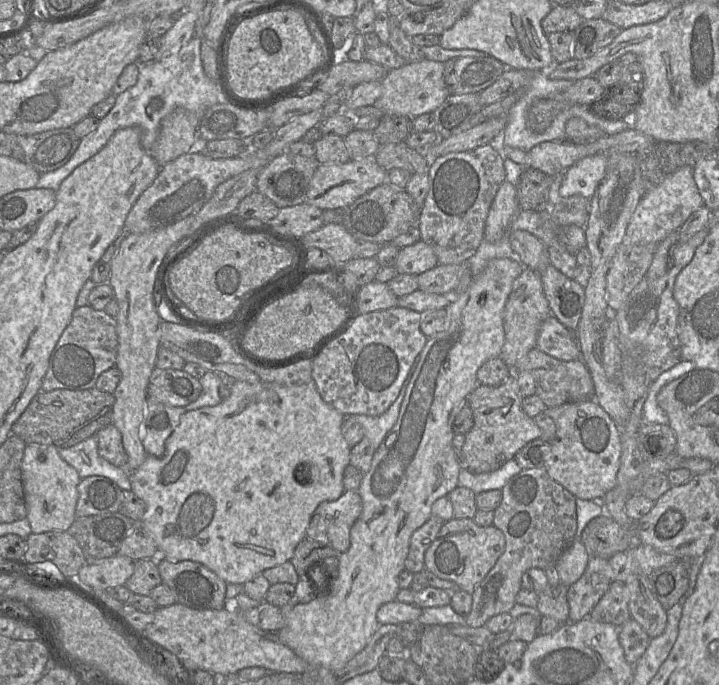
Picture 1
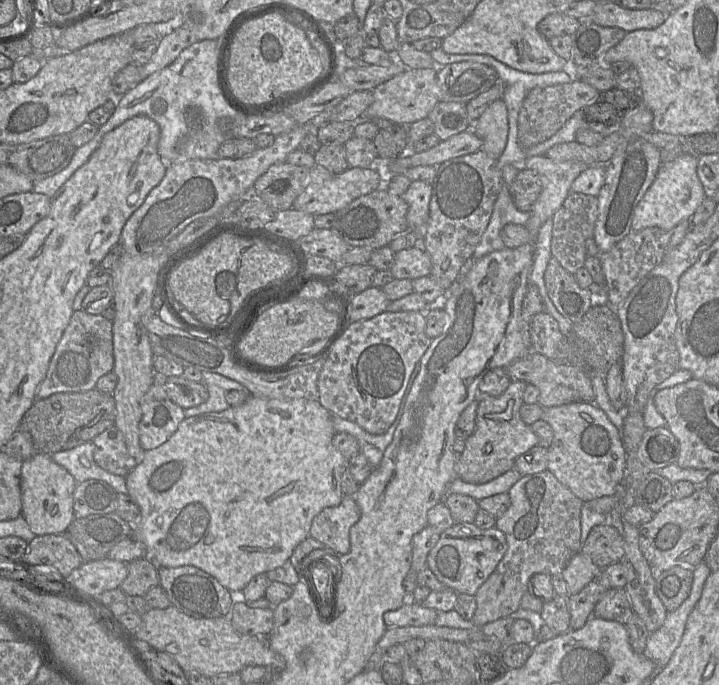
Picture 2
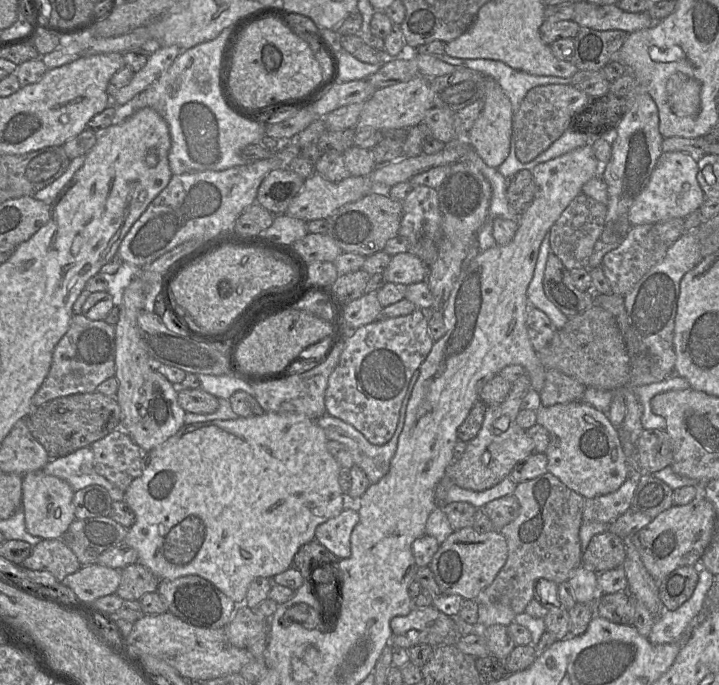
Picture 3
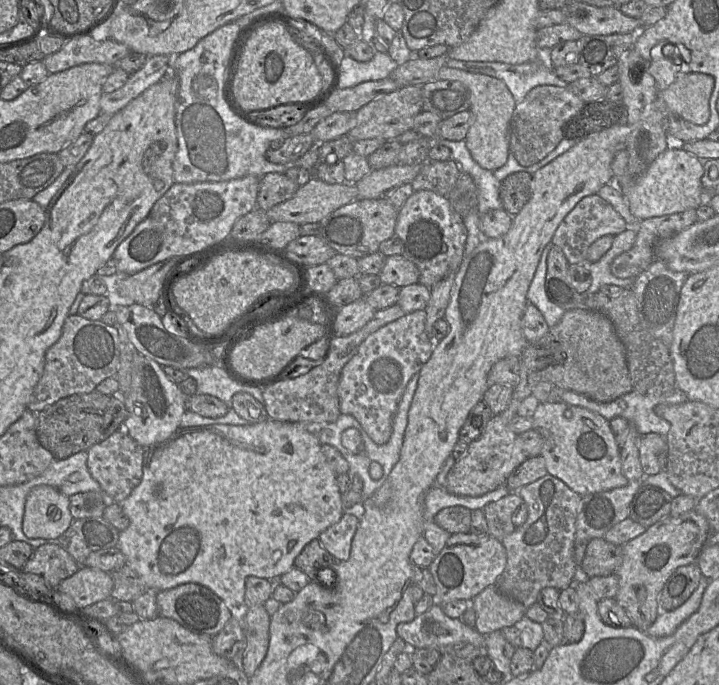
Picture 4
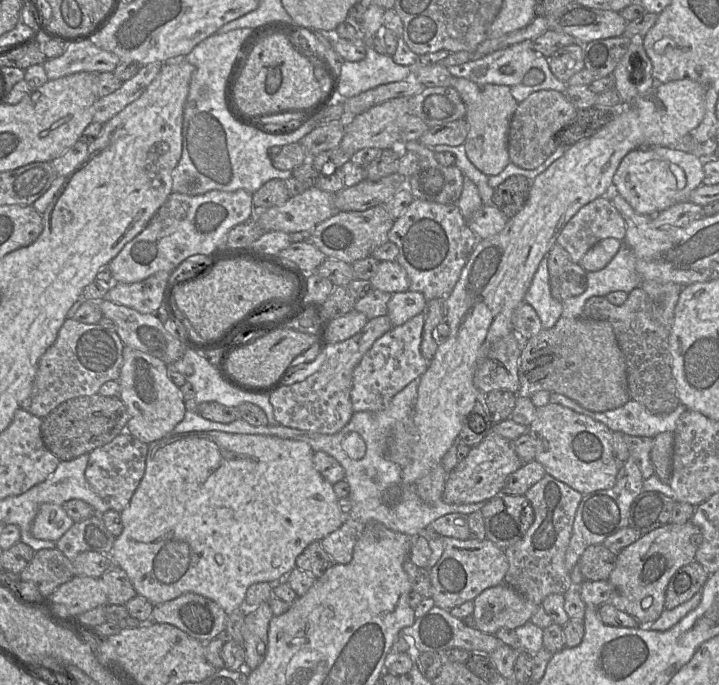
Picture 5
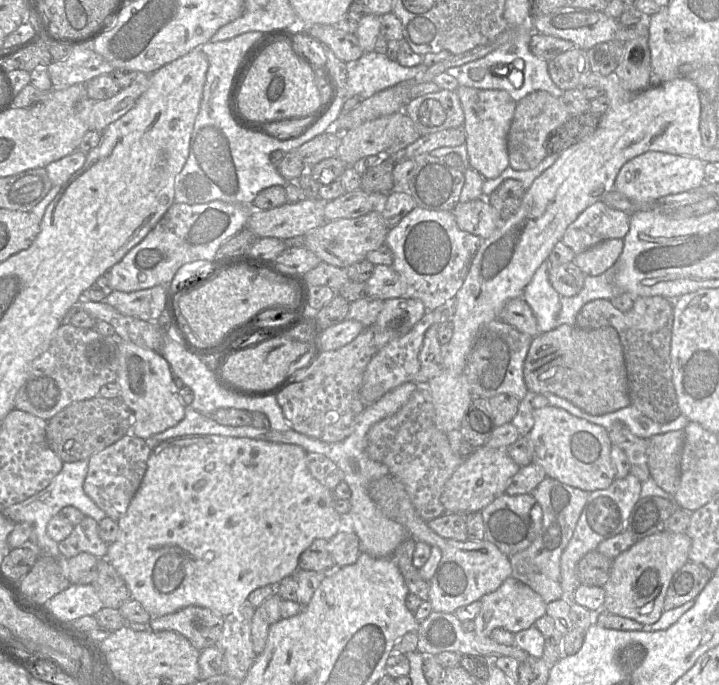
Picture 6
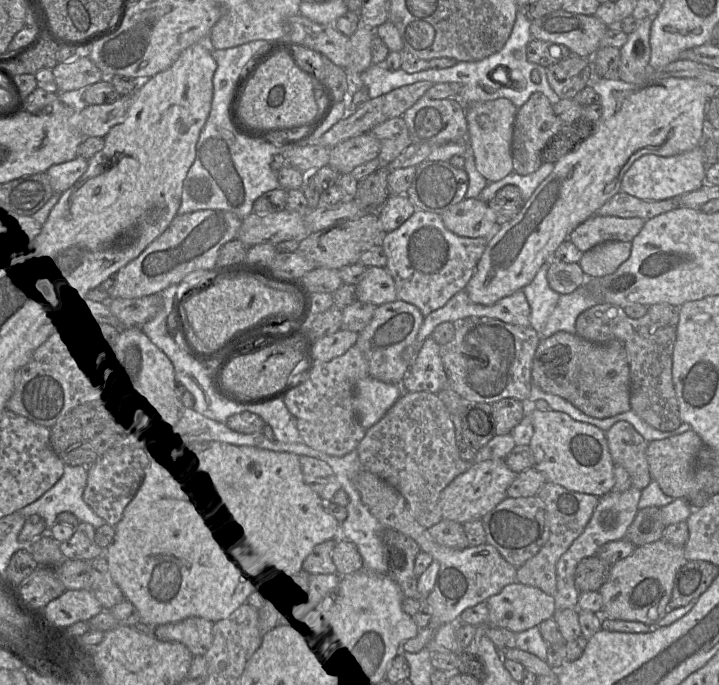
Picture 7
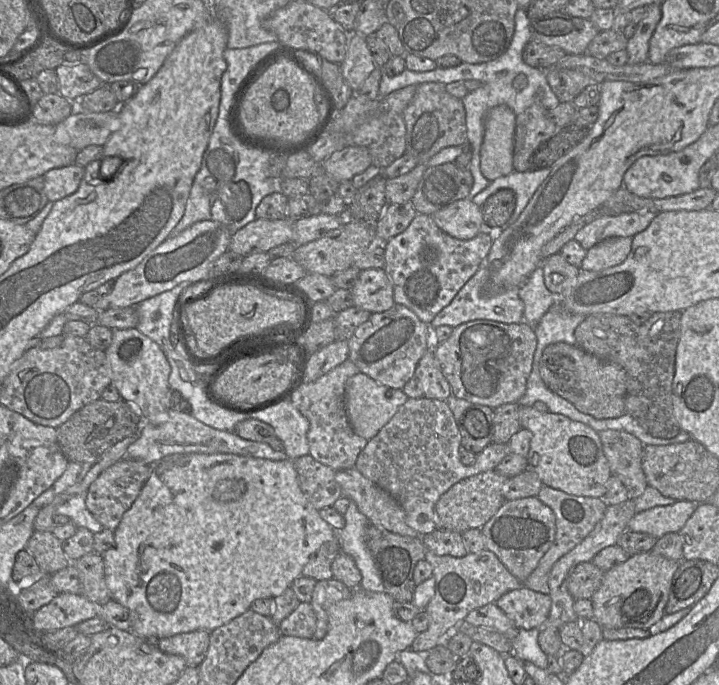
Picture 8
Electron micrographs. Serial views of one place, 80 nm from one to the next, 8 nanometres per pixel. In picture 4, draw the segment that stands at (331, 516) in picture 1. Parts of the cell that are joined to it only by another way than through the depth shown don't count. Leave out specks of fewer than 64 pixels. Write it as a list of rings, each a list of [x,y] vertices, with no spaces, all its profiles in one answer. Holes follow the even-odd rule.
[[[347,510],[339,522],[328,527],[318,537],[323,547],[337,560],[350,558],[351,542],[359,523],[359,510]]]

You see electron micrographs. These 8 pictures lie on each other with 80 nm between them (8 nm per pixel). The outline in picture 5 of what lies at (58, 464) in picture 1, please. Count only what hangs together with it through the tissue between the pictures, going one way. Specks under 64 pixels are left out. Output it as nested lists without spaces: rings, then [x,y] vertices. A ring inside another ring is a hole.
[[[44,503],[32,522],[31,533],[36,539],[57,542],[73,523],[62,505]]]

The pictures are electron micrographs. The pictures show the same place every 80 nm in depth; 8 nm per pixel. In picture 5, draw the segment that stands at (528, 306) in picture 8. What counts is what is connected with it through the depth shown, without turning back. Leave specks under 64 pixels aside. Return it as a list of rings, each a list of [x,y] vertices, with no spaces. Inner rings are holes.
[[[549,253],[541,260],[524,296],[524,302],[531,305],[536,311],[543,330],[553,327],[563,311],[562,303],[554,299],[550,292],[548,256]]]

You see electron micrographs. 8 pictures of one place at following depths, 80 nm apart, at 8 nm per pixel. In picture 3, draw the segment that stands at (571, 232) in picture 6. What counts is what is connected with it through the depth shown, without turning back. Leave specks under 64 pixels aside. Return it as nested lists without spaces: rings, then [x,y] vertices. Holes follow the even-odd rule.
[[[580,193],[562,212],[549,231],[551,252],[554,253],[568,269],[587,269],[594,245],[600,239],[604,228],[607,206]]]

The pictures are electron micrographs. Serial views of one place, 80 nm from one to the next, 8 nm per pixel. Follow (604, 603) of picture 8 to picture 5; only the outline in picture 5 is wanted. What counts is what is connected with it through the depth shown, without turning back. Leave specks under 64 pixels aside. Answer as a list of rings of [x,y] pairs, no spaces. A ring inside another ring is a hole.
[[[691,521],[683,524],[667,523],[623,548],[608,581],[612,585],[609,603],[633,616],[640,626],[648,626],[662,614],[665,592],[669,580],[684,565],[695,561],[697,548],[702,541],[700,529]]]

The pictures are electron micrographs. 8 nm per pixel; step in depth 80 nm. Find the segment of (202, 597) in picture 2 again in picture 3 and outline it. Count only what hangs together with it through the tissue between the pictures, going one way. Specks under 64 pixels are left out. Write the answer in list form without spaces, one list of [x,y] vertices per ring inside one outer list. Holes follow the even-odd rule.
[[[197,575],[183,576],[175,580],[160,580],[157,592],[167,602],[169,612],[199,627],[224,629],[238,606],[214,584]]]

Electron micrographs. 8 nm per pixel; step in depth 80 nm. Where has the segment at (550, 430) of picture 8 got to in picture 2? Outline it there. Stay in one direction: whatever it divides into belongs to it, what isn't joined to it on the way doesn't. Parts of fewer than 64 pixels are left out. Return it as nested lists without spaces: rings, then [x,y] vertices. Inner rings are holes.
[[[594,402],[544,408],[542,418],[553,430],[547,470],[583,502],[613,495],[623,478],[625,449],[620,432]]]

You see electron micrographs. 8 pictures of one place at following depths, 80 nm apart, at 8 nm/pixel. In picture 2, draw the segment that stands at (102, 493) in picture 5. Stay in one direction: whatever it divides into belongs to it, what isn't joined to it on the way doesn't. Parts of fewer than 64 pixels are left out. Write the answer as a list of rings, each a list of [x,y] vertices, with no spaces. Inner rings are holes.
[[[116,426],[106,429],[92,441],[95,445],[95,462],[109,473],[127,477],[138,465],[137,459],[128,451],[123,434]]]

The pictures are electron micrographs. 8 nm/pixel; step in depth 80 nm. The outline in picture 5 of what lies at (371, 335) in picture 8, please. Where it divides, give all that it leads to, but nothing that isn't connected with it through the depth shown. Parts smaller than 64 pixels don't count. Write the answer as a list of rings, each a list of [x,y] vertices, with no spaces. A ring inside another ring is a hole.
[[[407,290],[393,293],[387,305],[387,315],[392,327],[400,326],[414,316],[424,312],[427,302],[421,292]]]

